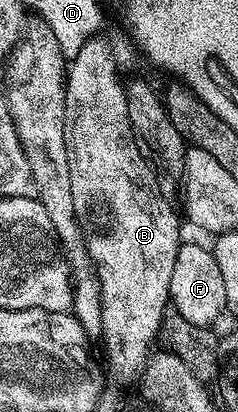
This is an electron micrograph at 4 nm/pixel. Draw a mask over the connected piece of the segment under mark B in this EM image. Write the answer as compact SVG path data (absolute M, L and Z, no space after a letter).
M97 34L85 41L80 52L69 61L65 69L66 78L66 117L64 118L64 138L68 150L68 175L72 181L72 203L76 206L76 218L80 222L80 230L86 239L88 250L94 269L100 282L100 294L102 295L102 335L101 341L106 342L106 354L110 358L110 364L122 376L137 377L141 373L148 357L151 355L150 343L156 340L162 327L162 316L168 310L170 304L170 283L172 282L172 269L176 266L176 254L180 237L178 237L178 216L174 213L171 201L162 193L158 185L158 179L154 177L154 170L148 166L148 162L140 154L140 150L134 141L132 126L128 122L128 102L123 81L118 81L118 68L114 65L114 52L110 44L102 34Z

